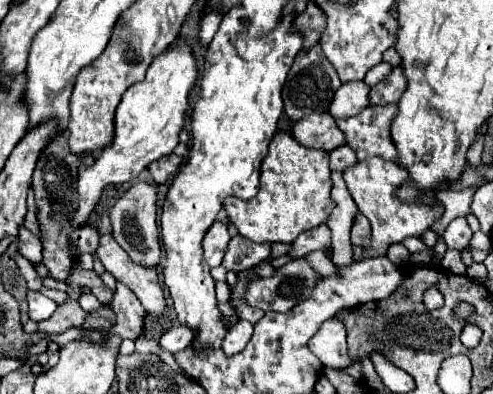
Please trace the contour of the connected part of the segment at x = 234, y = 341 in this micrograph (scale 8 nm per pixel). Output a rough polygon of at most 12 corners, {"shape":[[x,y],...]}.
{"shape":[[239,321],[227,331],[223,353],[241,353],[251,339],[253,325]]}

